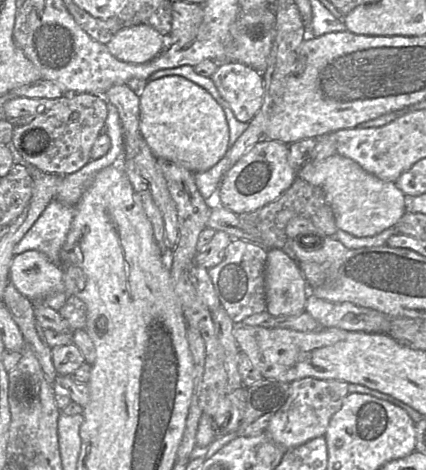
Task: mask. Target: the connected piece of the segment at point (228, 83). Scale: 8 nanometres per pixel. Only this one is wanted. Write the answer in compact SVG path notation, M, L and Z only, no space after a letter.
M239 62L218 63L211 80L237 120L249 123L263 103L263 76L255 69Z

